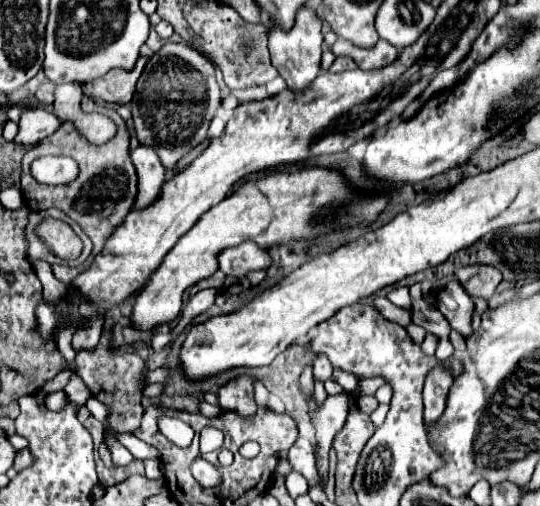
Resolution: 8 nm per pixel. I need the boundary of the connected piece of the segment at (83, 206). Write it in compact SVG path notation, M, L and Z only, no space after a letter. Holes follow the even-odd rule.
M115 116L113 122L117 126L117 134L109 142L105 142L101 146L89 144L77 132L77 128L71 122L69 124L65 122L65 124L61 124L57 128L57 132L53 136L45 138L39 146L31 148L25 154L25 158L23 158L21 190L23 190L23 198L25 198L27 206L31 210L47 210L51 206L63 210L91 238L91 242L93 242L91 258L97 256L103 250L107 238L115 232L115 228L131 212L133 200L137 196L137 176L135 176L133 162L129 158L129 134L127 134L127 126L125 126L125 122L121 122L121 116ZM47 154L73 156L73 160L79 164L79 176L69 186L61 186L59 190L47 190L47 186L35 182L31 178L31 172L29 172L31 160L35 156L47 156Z

